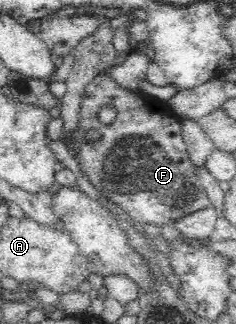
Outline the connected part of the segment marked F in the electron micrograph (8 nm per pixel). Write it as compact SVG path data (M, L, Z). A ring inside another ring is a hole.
M107 72L101 73L85 87L78 125L73 134L78 146L80 168L106 200L120 206L137 223L159 227L171 224L177 218L212 206L205 187L195 175L196 166L191 162L181 127L179 115L172 112L167 102L143 91L135 94L133 90L121 88ZM100 104L112 104L115 107L116 117L110 124L103 124L97 118ZM91 128L95 128L102 137L96 143L89 144L85 132Z

